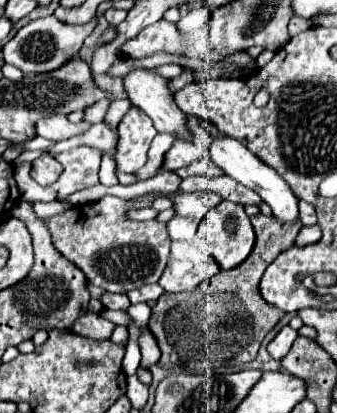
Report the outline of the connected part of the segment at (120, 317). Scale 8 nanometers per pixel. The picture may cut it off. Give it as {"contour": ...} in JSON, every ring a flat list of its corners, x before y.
{"contour":[[105,310,101,312,107,320,111,320,113,324,121,324,121,326,129,326,131,324,131,318,127,312,113,312,113,310]]}

